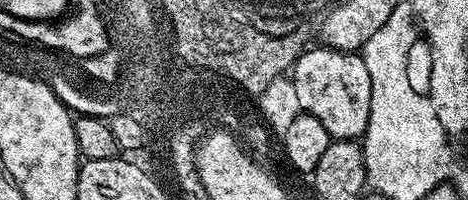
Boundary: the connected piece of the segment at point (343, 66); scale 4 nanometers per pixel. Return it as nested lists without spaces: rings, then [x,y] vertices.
[[[304,49],[293,67],[299,108],[302,113],[312,114],[321,124],[325,124],[325,132],[335,140],[359,140],[367,130],[369,112],[371,111],[371,85],[369,84],[369,68],[365,68],[362,57],[358,53],[346,50]]]

